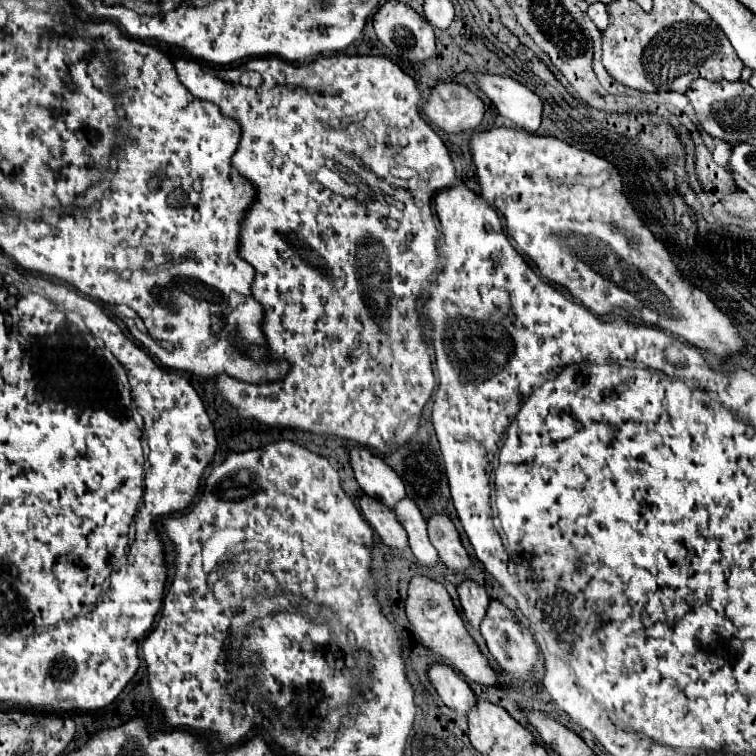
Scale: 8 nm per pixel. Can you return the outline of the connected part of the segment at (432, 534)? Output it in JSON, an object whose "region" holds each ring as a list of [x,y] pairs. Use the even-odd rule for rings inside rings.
{"region":[[[435,514],[431,516],[427,526],[429,526],[429,538],[437,548],[443,564],[453,572],[467,572],[471,568],[471,560],[451,520],[447,516]]]}

